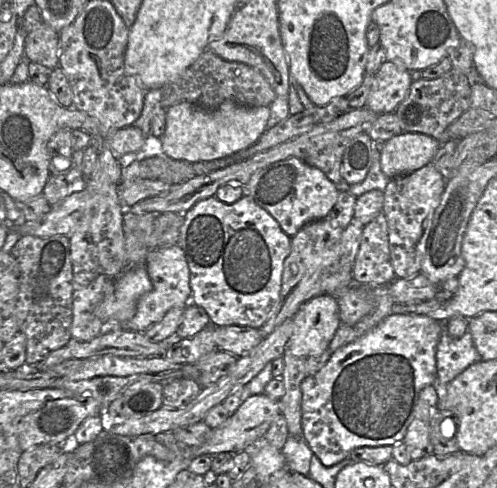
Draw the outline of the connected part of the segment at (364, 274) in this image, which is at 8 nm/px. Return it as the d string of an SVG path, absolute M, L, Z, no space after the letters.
M381 212L364 226L353 266L353 280L365 286L387 286L395 279L387 219Z

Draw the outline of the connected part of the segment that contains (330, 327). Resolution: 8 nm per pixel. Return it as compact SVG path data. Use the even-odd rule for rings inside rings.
M321 294L308 300L293 321L294 331L287 343L291 353L303 359L322 354L341 325L337 298Z

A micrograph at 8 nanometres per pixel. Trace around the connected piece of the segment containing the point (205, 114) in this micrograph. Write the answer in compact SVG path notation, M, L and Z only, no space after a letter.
M225 101L216 108L208 109L189 102L181 102L166 109L166 129L161 138L162 149L169 158L187 162L234 157L258 141L267 129L270 115L269 106L249 107L233 101Z

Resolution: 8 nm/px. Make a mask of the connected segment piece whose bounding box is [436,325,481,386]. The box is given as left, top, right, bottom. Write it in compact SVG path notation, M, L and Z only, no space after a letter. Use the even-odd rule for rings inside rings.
M444 325L436 348L437 383L439 385L447 386L457 375L480 360L481 357L473 344L472 336L469 332L466 332L461 338L455 339L445 331Z

